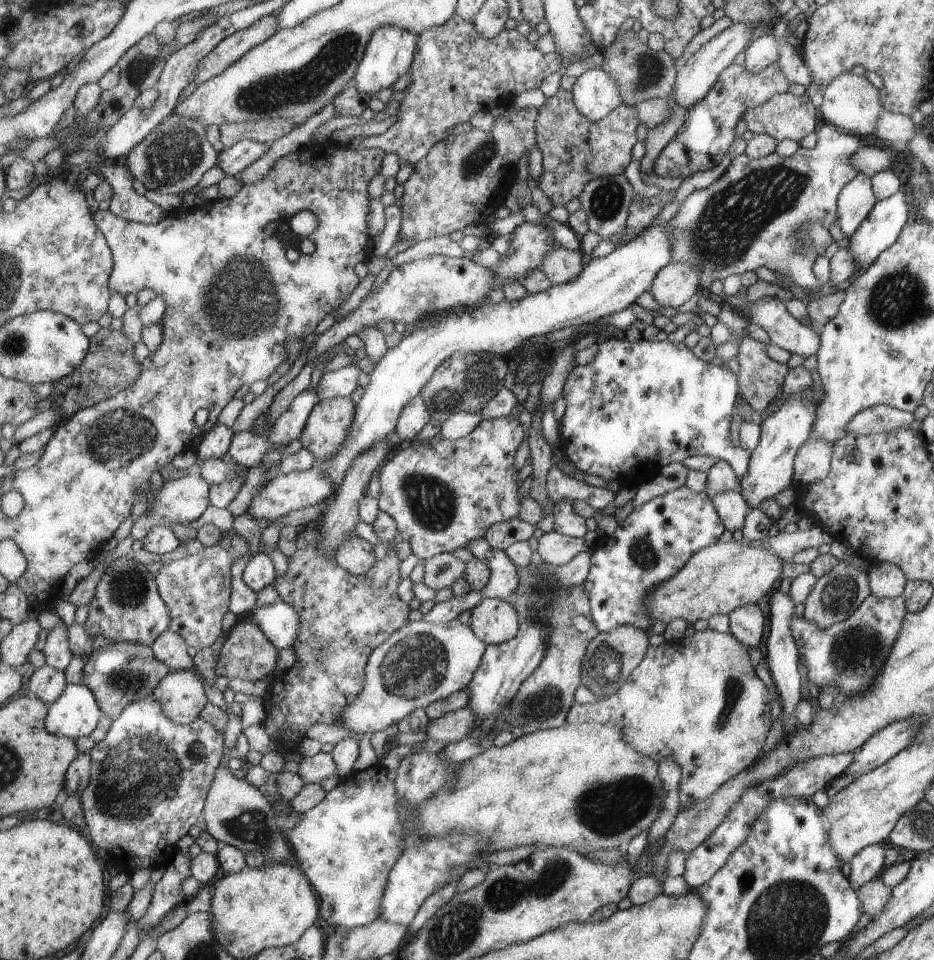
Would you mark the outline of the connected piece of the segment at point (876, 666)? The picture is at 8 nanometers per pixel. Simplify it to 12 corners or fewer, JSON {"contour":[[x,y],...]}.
{"contour":[[870,594],[827,629],[794,614],[809,682],[868,688],[902,628],[902,595]]}

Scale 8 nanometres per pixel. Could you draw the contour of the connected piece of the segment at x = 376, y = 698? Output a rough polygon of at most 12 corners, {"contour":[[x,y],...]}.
{"contour":[[458,617],[410,621],[341,714],[357,736],[466,689],[488,648]]}

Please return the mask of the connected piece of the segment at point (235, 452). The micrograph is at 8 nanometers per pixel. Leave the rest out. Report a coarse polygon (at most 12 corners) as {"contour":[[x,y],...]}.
{"contour":[[252,431],[235,433],[230,456],[246,469],[273,445]]}

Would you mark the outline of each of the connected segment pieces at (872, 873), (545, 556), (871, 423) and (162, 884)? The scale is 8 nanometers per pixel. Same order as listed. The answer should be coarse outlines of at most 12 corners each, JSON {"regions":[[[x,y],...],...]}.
{"regions":[[[870,845],[851,858],[855,891],[881,875],[886,845]],[[552,530],[538,540],[536,554],[563,565],[594,550],[599,531],[564,536]],[[884,405],[861,410],[848,433],[871,435],[916,427],[914,413]],[[179,850],[153,886],[142,937],[174,907],[187,903],[181,884],[191,876],[190,851]]]}

